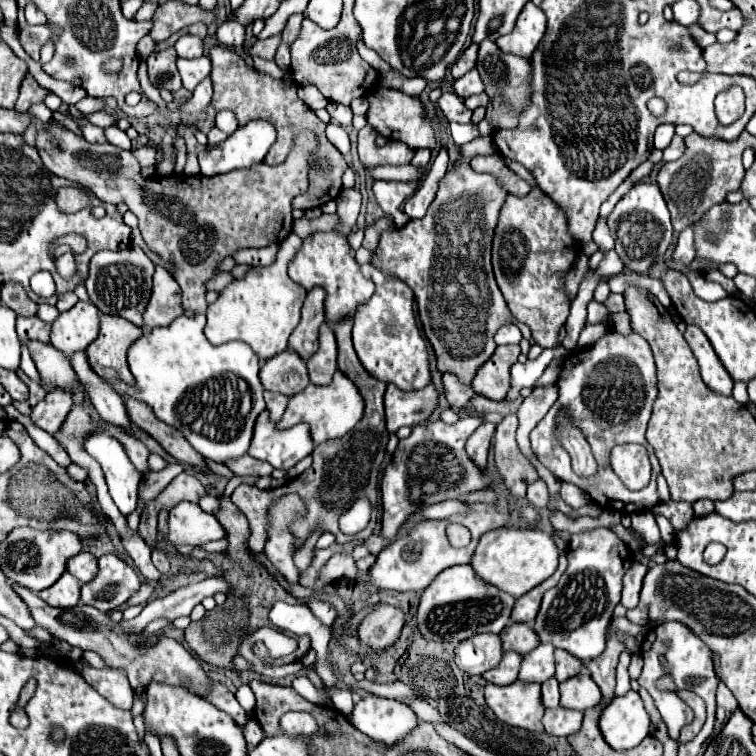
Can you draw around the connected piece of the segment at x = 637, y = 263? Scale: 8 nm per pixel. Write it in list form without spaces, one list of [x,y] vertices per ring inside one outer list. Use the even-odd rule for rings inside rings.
[[[640,180],[638,184],[634,184],[614,206],[606,222],[610,228],[610,236],[616,242],[616,252],[620,254],[624,266],[638,274],[644,274],[658,260],[656,256],[662,256],[672,242],[670,212],[666,208],[658,184],[650,180]]]

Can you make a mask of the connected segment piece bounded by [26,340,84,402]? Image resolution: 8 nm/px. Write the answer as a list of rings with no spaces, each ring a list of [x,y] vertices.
[[[28,340],[26,342],[30,356],[40,372],[40,376],[48,382],[48,384],[56,384],[58,388],[70,390],[74,396],[74,402],[82,402],[84,394],[76,390],[76,372],[70,366],[70,360],[66,356],[62,356],[62,352],[56,352],[54,346],[40,342],[40,340]]]

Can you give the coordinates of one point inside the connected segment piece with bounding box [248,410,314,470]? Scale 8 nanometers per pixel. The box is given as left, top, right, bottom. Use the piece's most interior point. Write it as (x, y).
(282, 448)

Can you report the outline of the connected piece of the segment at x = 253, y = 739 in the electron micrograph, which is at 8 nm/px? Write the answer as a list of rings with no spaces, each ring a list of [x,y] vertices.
[[[248,717],[248,720],[242,728],[245,740],[249,746],[257,746],[264,738],[265,734],[258,722]]]

